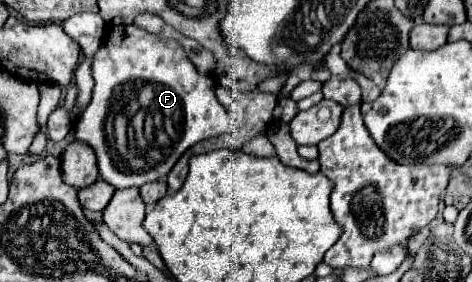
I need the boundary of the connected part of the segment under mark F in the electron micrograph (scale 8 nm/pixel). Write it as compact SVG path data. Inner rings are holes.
M136 25L110 27L102 47L94 55L92 71L96 81L94 95L90 105L78 117L74 135L78 141L88 143L94 149L100 177L106 183L112 183L116 189L140 187L150 181L166 179L174 163L188 147L202 139L218 137L228 127L228 113L214 95L214 81L198 73L198 69L186 57L182 45L176 41L154 37ZM130 95L134 95L140 109L154 119L154 135L150 147L146 149L148 161L140 173L120 169L120 161L114 159L114 151L110 147L114 141L106 131L108 119L122 113L124 107L130 105Z

